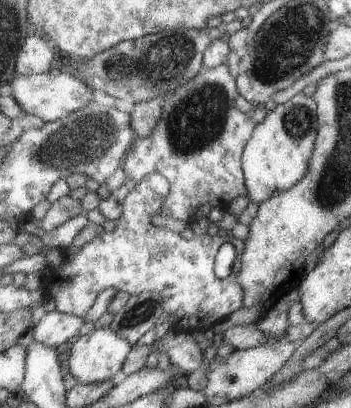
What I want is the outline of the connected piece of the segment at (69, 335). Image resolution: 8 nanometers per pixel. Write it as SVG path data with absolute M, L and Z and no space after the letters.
M49 312L47 316L43 316L43 320L31 328L33 330L33 340L41 342L49 348L61 350L65 346L69 346L69 342L79 338L79 330L81 326L87 324L85 318L81 316L73 316L73 314L63 314L63 312Z

